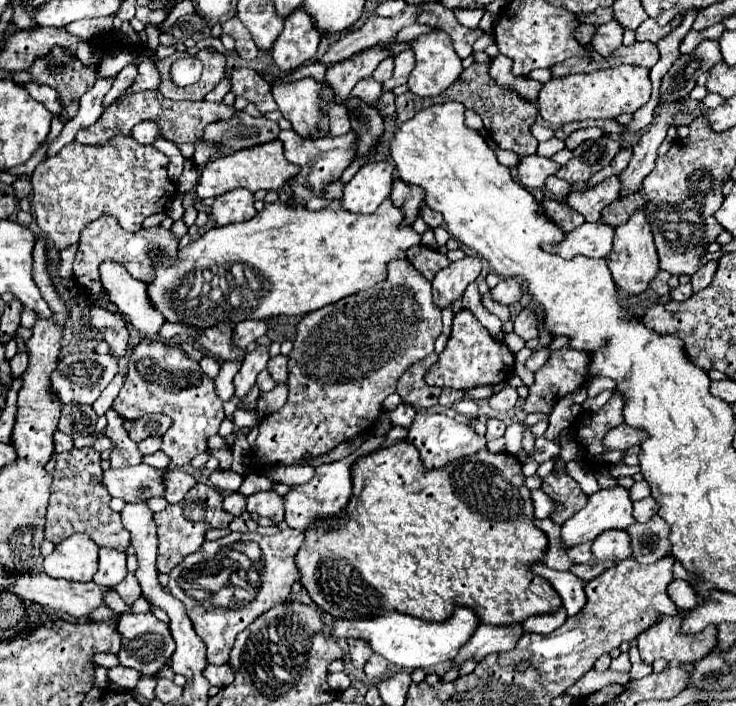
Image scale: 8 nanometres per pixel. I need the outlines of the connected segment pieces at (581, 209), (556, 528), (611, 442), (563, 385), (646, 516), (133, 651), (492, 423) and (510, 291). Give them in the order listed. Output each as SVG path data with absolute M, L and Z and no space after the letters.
M612 175L602 183L598 183L596 187L592 187L590 191L570 193L566 197L566 203L578 213L582 213L586 221L600 221L600 211L612 201L616 201L620 197L620 191L622 191L620 175Z
M542 519L542 521L534 521L536 523L536 527L540 527L546 535L548 535L548 541L552 541L552 539L556 539L556 537L560 537L560 525L558 523L554 523L552 519Z
M622 423L622 425L618 425L618 427L614 427L614 429L610 429L606 433L604 447L608 451L624 451L624 449L628 449L632 445L640 445L642 437L646 437L646 433L642 433L638 429L632 429L630 425Z
M566 346L552 353L546 365L534 373L534 385L526 399L526 413L552 413L558 399L590 381L586 353Z
M652 497L642 499L642 501L636 501L636 503L634 503L632 517L634 517L638 523L646 523L646 521L650 521L650 517L652 517L652 515L656 515L658 507L660 507L660 505L658 505Z
M146 613L146 615L120 615L118 633L122 635L122 649L118 653L120 663L124 667L140 671L146 677L156 677L162 671L162 667L168 665L168 661L170 661L170 657L176 649L170 627L162 621L158 621L152 613Z
M490 419L490 421L488 421L488 433L486 433L486 439L488 439L488 441L500 439L500 437L504 437L504 431L506 431L504 421L500 421L500 419Z
M502 279L494 289L492 289L492 299L500 305L514 305L522 297L522 289L516 279Z

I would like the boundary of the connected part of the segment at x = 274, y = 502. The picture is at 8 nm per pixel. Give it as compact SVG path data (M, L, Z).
M260 491L248 497L246 509L260 517L270 517L276 523L284 521L284 497L274 491Z

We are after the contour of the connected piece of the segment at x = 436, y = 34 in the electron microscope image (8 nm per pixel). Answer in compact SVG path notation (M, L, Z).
M432 31L428 35L420 35L412 47L416 65L408 77L408 87L418 97L438 97L442 91L446 91L462 73L462 59L456 55L450 35L446 31Z

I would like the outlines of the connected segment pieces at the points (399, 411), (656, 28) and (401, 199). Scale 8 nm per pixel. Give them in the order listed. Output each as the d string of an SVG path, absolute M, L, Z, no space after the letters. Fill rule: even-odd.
M402 403L394 411L390 411L388 415L390 415L392 425L400 425L404 429L410 429L410 425L414 423L414 417L416 417L416 409L410 407L410 405L406 405L406 403Z
M678 17L674 21L670 21L666 27L660 27L654 19L646 19L638 29L636 29L636 39L638 41L652 41L658 43L662 37L666 37L674 27L678 27L682 23L684 17Z
M394 179L394 189L392 189L392 195L390 199L394 201L394 205L402 207L404 209L404 215L406 215L406 225L408 223L414 223L422 203L424 203L424 197L426 193L422 193L422 189L418 189L416 185L406 185L404 181L400 179Z

